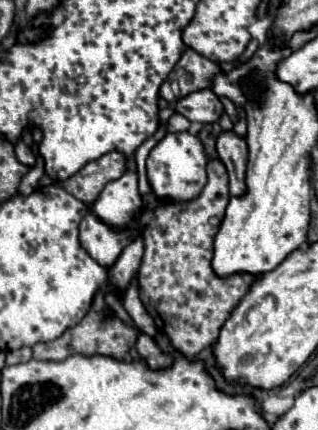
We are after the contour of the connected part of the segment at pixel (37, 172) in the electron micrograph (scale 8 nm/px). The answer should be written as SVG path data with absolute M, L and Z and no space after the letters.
M41 165L33 167L33 169L23 177L23 181L21 181L21 185L19 185L19 193L21 193L21 195L31 195L31 193L37 189L37 183L39 183L41 177L43 177L43 167L41 167Z

